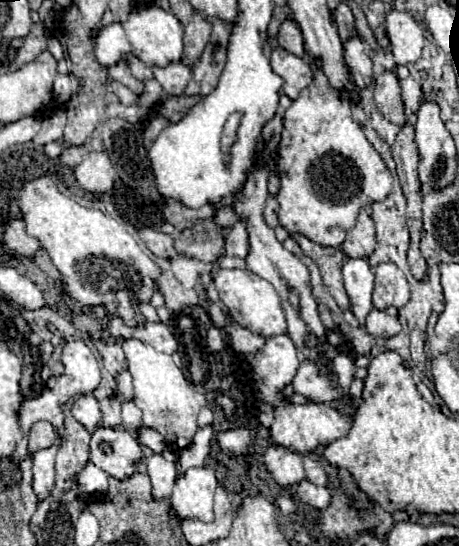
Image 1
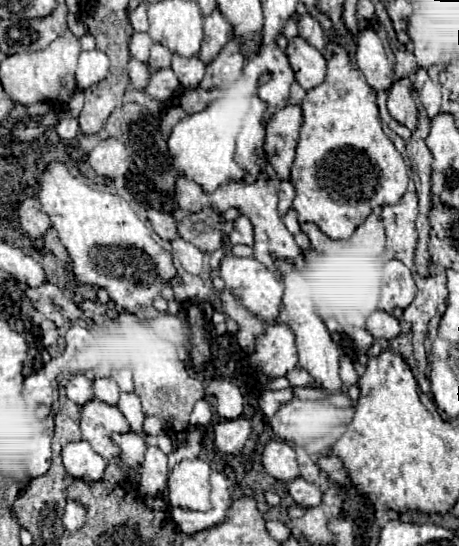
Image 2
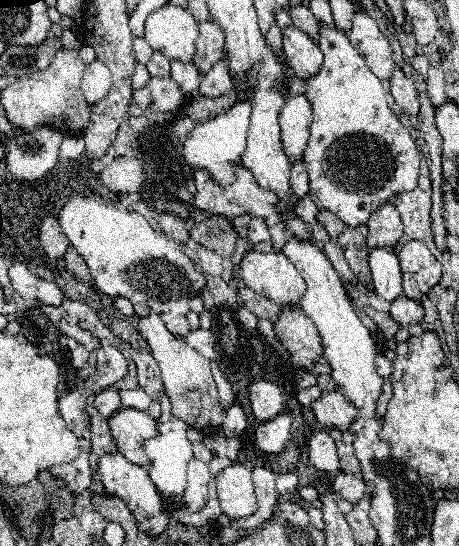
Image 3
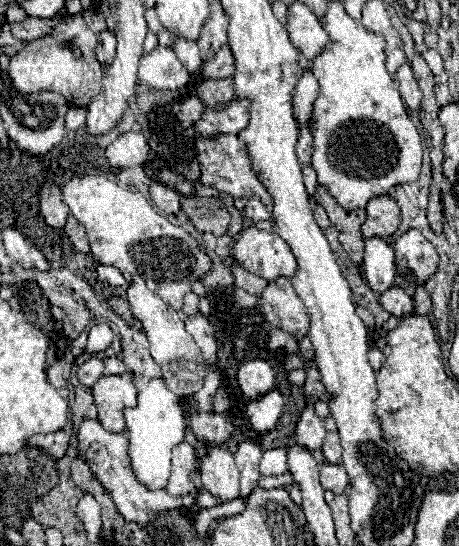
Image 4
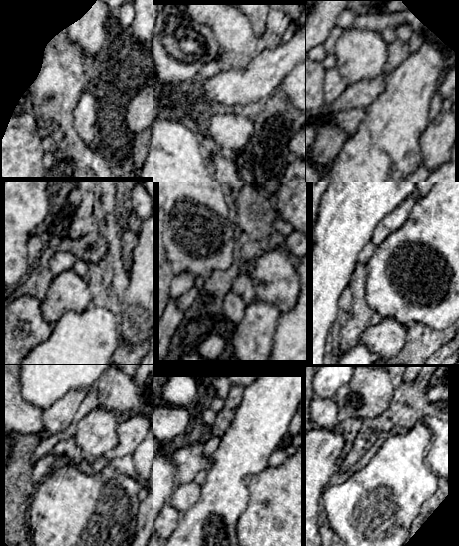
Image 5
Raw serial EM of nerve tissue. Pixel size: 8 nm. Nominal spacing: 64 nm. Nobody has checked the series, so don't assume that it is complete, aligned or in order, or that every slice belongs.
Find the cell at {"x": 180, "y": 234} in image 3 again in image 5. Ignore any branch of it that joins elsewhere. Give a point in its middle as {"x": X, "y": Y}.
{"x": 227, "y": 176}

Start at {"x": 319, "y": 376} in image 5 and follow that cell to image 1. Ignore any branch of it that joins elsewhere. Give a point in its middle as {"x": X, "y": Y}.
{"x": 359, "y": 277}

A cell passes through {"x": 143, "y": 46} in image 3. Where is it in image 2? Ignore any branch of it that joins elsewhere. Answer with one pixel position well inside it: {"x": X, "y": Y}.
{"x": 140, "y": 45}

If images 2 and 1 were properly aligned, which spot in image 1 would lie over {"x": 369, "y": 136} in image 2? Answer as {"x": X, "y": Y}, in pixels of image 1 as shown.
{"x": 354, "y": 137}

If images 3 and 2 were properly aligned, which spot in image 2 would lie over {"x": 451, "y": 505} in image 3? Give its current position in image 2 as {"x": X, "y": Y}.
{"x": 404, "y": 524}

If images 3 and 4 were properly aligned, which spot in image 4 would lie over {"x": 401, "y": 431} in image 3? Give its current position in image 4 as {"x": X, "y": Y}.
{"x": 388, "y": 420}

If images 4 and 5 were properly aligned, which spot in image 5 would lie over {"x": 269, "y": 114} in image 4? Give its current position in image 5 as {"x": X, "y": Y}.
{"x": 370, "y": 186}

